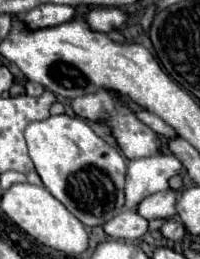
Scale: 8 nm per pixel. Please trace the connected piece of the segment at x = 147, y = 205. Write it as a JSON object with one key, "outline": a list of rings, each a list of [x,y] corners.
{"outline":[[[163,191],[145,197],[135,211],[145,219],[159,219],[159,217],[175,217],[175,191]]]}

